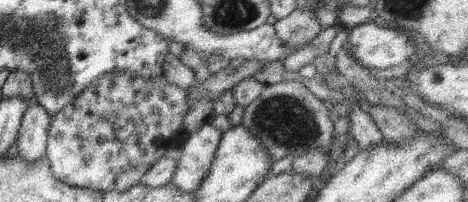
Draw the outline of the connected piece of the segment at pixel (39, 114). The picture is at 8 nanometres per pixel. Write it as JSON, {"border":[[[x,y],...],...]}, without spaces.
{"border":[[[37,103],[24,112],[17,137],[21,158],[33,162],[46,155],[51,116]]]}

